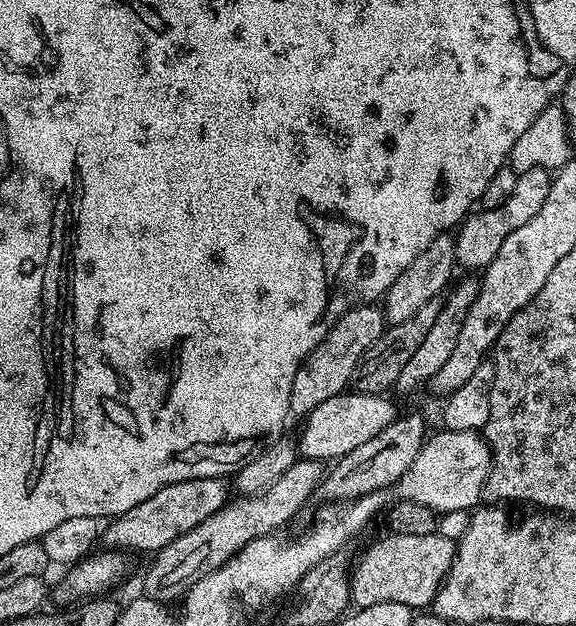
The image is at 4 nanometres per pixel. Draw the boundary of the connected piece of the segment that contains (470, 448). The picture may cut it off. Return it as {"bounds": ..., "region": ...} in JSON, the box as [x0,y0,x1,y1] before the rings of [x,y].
{"bounds":[396,429,490,513],"region":[[[438,429],[422,444],[422,451],[412,461],[396,484],[403,499],[424,505],[435,513],[470,511],[479,506],[482,490],[490,472],[490,445],[476,431]]]}

